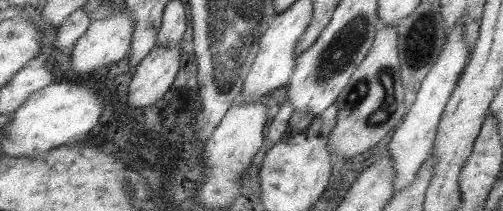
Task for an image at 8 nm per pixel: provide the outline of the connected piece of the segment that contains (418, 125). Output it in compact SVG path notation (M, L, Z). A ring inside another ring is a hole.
M459 21L459 24L454 25L449 30L437 62L433 64L433 67L429 69L420 82L415 101L407 106L403 121L388 141L387 154L390 155L390 160L393 161L394 166L394 191L401 191L409 187L415 176L418 175L419 168L431 156L439 120L446 109L447 100L450 99L451 92L454 91L454 87L459 80L459 73L469 56L465 33L462 33L464 29L465 26Z

